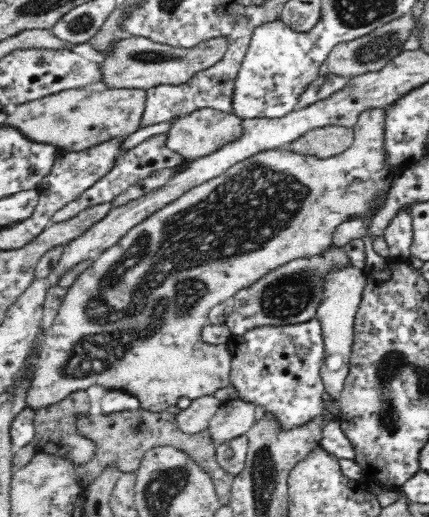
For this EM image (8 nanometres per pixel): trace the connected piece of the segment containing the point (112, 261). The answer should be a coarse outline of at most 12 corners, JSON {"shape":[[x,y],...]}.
{"shape":[[383,108],[260,152],[68,288],[25,390],[158,413],[225,388],[208,312],[372,218]]}

